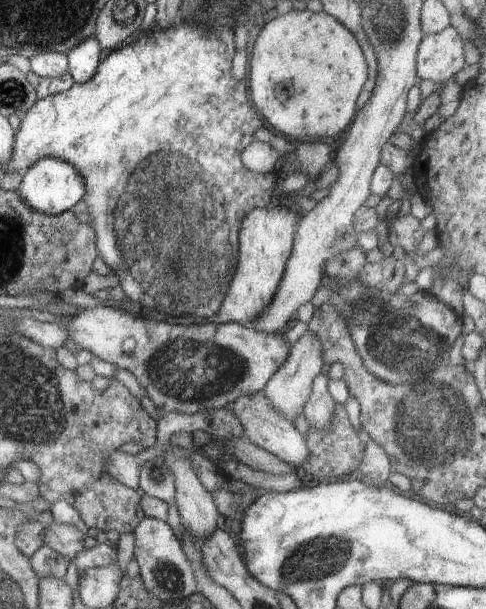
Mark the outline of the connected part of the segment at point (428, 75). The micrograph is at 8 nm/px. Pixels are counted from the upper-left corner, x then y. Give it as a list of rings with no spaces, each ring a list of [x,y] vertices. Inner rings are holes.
[[[449,26],[442,32],[425,35],[420,43],[418,73],[421,79],[447,83],[465,66],[464,39]]]

